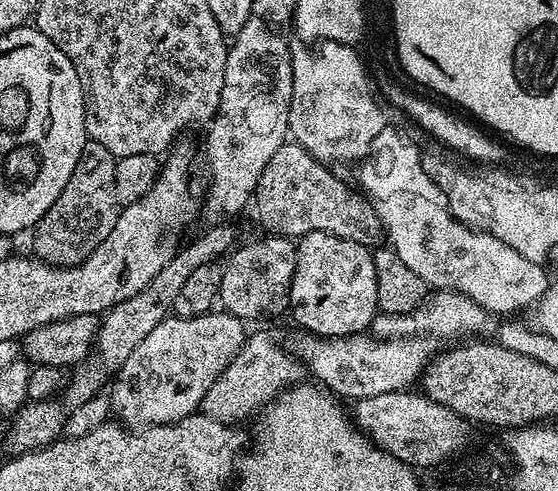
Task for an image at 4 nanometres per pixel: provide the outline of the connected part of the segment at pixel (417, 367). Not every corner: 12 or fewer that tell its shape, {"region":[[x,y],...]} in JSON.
{"region":[[302,335],[297,356],[339,398],[406,391],[429,335]]}

